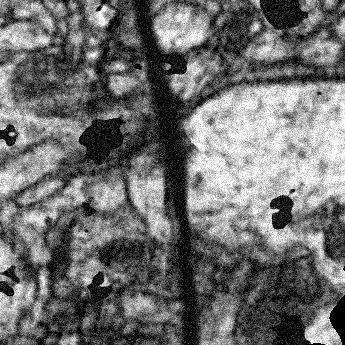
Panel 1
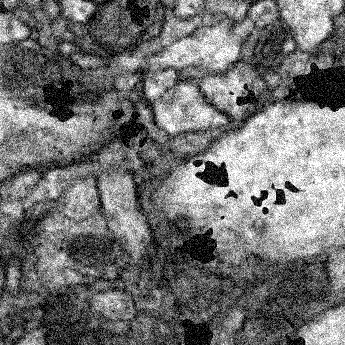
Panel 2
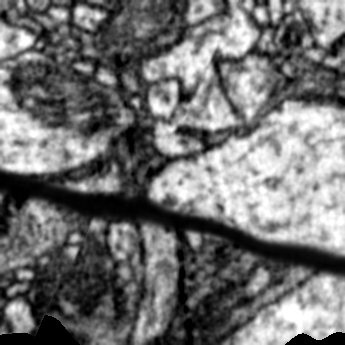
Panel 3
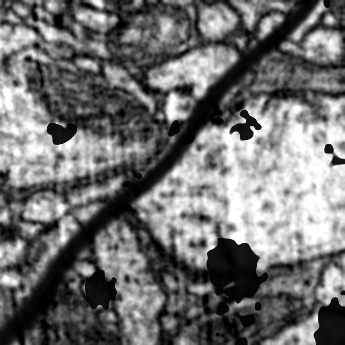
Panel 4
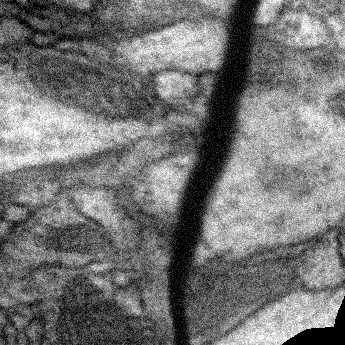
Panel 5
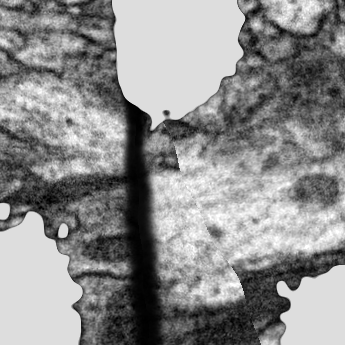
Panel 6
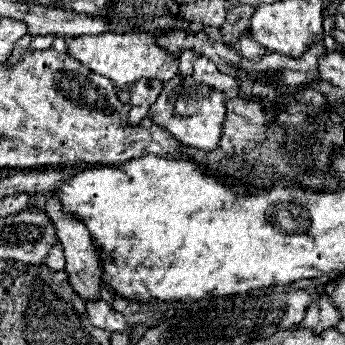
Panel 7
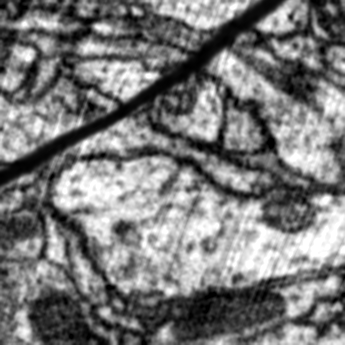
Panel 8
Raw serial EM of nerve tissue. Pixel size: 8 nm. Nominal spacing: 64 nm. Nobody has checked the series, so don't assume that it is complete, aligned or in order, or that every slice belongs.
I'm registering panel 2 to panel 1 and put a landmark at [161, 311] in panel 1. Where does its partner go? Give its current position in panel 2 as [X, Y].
[128, 308]

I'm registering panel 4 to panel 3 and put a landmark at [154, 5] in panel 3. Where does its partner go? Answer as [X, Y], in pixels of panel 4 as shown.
[163, 17]

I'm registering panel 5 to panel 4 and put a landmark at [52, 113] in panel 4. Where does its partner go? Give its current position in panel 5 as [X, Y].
[36, 95]

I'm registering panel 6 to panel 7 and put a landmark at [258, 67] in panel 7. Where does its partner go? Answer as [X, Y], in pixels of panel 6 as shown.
[270, 46]

